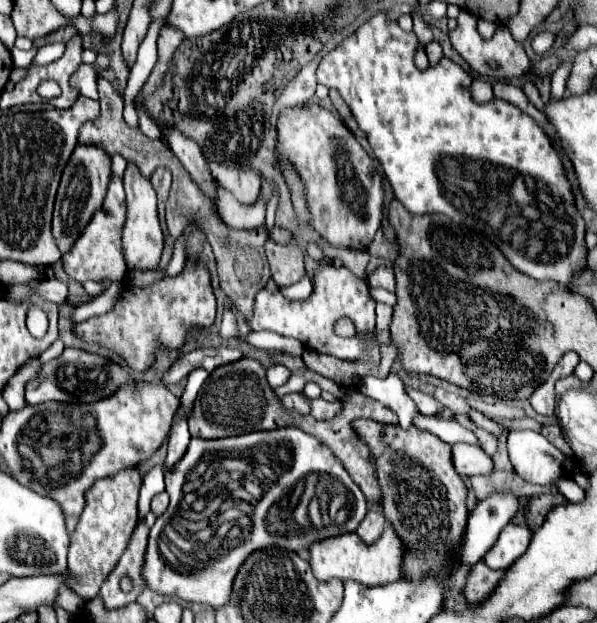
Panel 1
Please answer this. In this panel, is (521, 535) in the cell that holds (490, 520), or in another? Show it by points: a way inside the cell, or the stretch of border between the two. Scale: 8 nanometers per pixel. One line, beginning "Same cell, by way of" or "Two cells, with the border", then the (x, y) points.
Two cells, with the border (482, 561), (485, 554), (494, 547), (503, 528), (507, 524), (512, 523)

